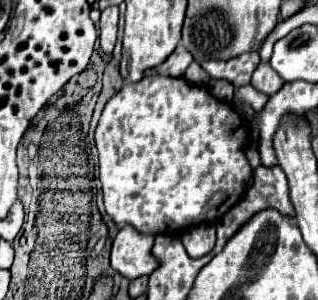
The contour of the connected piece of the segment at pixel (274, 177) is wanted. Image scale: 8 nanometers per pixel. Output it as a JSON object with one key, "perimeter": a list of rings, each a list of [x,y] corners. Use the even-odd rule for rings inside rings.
{"perimeter":[[[259,166],[253,174],[253,186],[245,192],[245,198],[235,204],[225,218],[217,224],[217,244],[225,244],[253,214],[263,208],[275,206],[279,212],[293,216],[293,206],[289,202],[287,178],[279,166],[265,168]]]}

